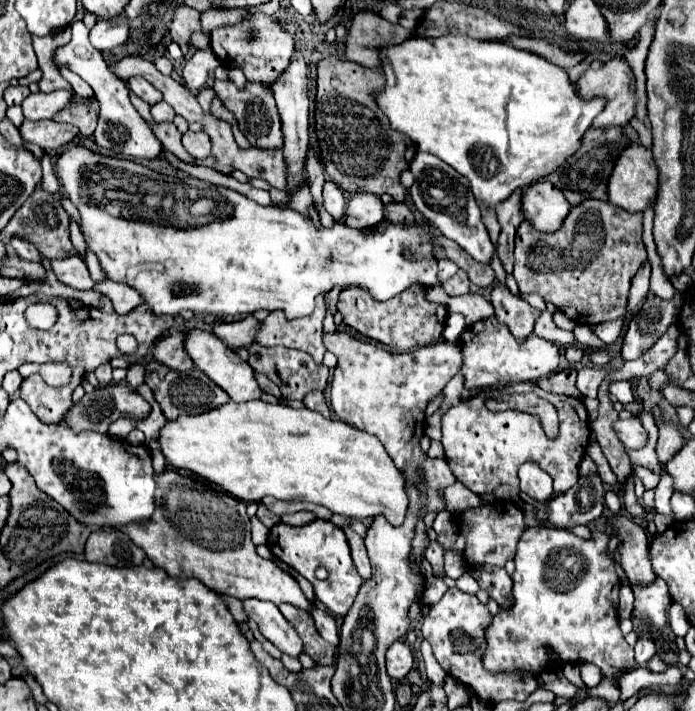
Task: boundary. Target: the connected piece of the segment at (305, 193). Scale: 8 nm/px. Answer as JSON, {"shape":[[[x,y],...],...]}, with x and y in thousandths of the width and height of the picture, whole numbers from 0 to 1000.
{"shape":[[[439,259],[439,262],[433,264],[433,267],[430,267],[423,273],[423,277],[420,277],[414,286],[412,287],[403,286],[401,288],[397,290],[401,290],[403,293],[407,294],[414,293],[414,294],[424,295],[433,300],[442,308],[447,308],[443,298],[443,293],[449,287],[450,287],[449,274],[446,271],[445,263],[442,262],[442,259]]]}

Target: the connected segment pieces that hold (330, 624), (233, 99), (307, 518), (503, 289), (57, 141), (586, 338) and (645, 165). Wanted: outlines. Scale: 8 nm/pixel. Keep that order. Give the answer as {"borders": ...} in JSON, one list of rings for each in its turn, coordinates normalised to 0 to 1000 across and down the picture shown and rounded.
{"borders":[[[[450,855],[450,858],[447,858],[447,866],[450,866],[453,878],[456,878],[459,892],[462,892],[473,906],[488,909],[488,883],[485,883],[482,872],[479,872],[473,864],[468,864],[465,855]]],[[[309,113],[306,127],[312,129],[312,138],[321,143],[321,149],[341,166],[344,183],[353,188],[361,205],[390,208],[390,211],[401,211],[407,205],[407,186],[404,186],[404,169],[399,160],[399,149],[396,149],[393,135],[378,121],[358,115],[353,127],[341,127],[341,121],[329,113]]],[[[424,720],[424,723],[404,726],[404,734],[419,737],[419,740],[436,740],[436,737],[445,737],[450,729],[453,729],[450,720]]],[[[712,399],[706,411],[706,428],[712,433],[712,444],[718,453],[729,456],[732,464],[741,470],[741,475],[753,478],[767,467],[770,450],[776,447],[776,436],[767,433],[758,422],[750,416],[741,416],[727,399]]],[[[33,169],[30,180],[33,200],[45,200],[59,205],[68,214],[79,214],[88,205],[99,203],[111,191],[111,180],[105,174],[88,174],[79,169]]],[[[830,456],[827,464],[824,464],[824,470],[827,470],[830,481],[839,484],[839,487],[847,487],[847,489],[853,489],[853,492],[873,492],[873,484],[865,481],[865,478],[853,470],[853,464],[850,464],[847,459]]],[[[922,203],[902,205],[882,233],[882,245],[873,256],[873,278],[885,290],[894,290],[905,298],[925,298],[934,287],[940,287],[945,273],[945,233],[940,228],[937,211]]]]}

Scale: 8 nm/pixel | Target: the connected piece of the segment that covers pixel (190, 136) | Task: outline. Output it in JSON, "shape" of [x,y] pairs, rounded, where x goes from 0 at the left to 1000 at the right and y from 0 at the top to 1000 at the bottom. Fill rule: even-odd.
{"shape":[[[275,183],[266,186],[263,188],[263,205],[283,225],[292,225],[304,217],[304,200],[301,200],[301,191],[295,186],[275,186]]]}

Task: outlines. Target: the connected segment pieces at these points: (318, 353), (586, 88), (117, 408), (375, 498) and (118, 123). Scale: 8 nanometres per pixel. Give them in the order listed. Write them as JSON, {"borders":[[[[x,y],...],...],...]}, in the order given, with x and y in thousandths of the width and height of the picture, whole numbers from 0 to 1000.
{"borders":[[[[453,419],[453,439],[439,447],[424,447],[413,450],[410,442],[390,439],[370,470],[370,481],[376,487],[410,487],[410,489],[424,489],[436,492],[450,501],[456,512],[465,512],[465,498],[468,487],[462,481],[465,473],[465,447],[468,447],[468,430],[465,419]]],[[[882,82],[876,87],[871,87],[862,98],[845,98],[830,115],[830,132],[833,138],[871,138],[873,149],[871,155],[853,169],[853,183],[871,180],[871,177],[896,177],[908,169],[908,163],[914,160],[914,124],[908,121],[911,113],[911,101],[905,96],[905,90],[899,84]]],[[[160,540],[151,546],[140,546],[134,554],[122,554],[117,560],[117,565],[105,568],[105,574],[99,577],[99,582],[94,585],[94,594],[99,602],[105,602],[108,608],[119,608],[119,605],[134,605],[134,608],[145,608],[151,610],[157,596],[165,594],[168,588],[188,588],[188,591],[206,591],[212,588],[217,579],[214,565],[191,546],[180,543],[180,540]]],[[[358,563],[350,568],[327,565],[295,582],[260,585],[240,594],[226,619],[246,658],[272,661],[350,706],[376,706],[378,698],[396,698],[413,706],[453,706],[473,714],[479,723],[496,723],[514,731],[554,723],[565,740],[574,740],[583,729],[588,706],[583,672],[568,658],[545,616],[496,594],[468,591],[462,582],[442,574],[424,577],[401,565],[387,568],[378,563]]],[[[106,28],[101,38],[106,41],[106,51],[99,62],[79,70],[76,87],[79,87],[82,96],[94,93],[94,96],[105,98],[108,104],[114,104],[137,127],[137,138],[142,141],[142,149],[145,149],[142,174],[140,174],[140,183],[137,183],[137,200],[142,205],[145,217],[168,219],[168,222],[188,222],[188,225],[226,222],[229,214],[232,214],[232,200],[217,186],[217,177],[191,152],[180,115],[165,110],[165,104],[154,96],[145,73],[131,65],[128,51],[125,51],[128,39],[122,37],[119,30]]]]}

